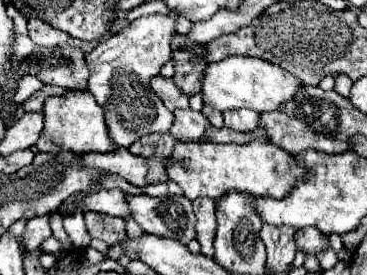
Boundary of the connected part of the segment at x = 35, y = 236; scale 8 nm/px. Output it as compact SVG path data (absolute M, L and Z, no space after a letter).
M40 215L40 217L34 217L26 223L26 231L24 231L24 237L22 237L22 243L28 251L34 251L42 245L44 239L48 239L52 235L52 229L50 229L50 215Z

